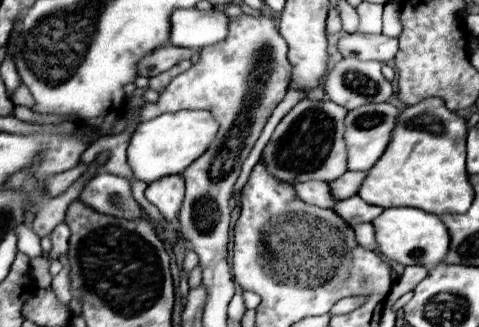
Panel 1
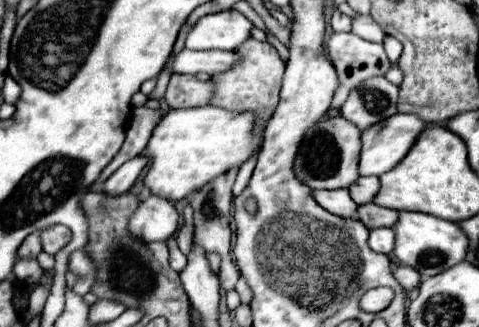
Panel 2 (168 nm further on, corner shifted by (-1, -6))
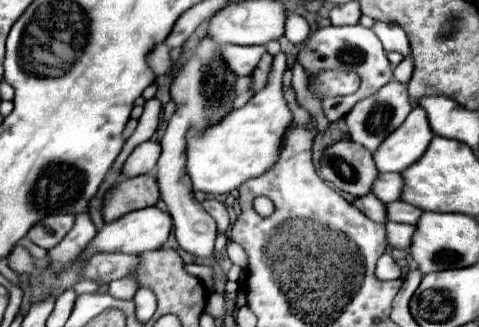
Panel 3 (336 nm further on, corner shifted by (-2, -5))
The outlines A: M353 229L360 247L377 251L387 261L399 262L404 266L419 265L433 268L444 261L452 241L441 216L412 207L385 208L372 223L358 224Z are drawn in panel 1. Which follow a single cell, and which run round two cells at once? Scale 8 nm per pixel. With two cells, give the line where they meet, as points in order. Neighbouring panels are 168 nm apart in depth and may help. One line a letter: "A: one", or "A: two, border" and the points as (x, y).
A: two, border (370, 223), (373, 225), (377, 250)

